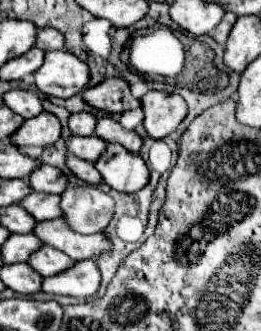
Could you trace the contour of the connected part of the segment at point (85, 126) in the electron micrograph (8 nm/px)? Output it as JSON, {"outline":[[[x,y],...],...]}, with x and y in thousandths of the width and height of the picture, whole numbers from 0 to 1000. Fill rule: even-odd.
{"outline":[[[295,338],[272,344],[264,356],[264,387],[295,411],[349,411],[364,399],[364,381],[372,381],[372,356],[349,338]]]}

